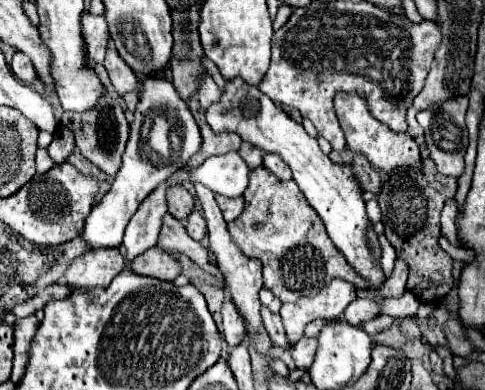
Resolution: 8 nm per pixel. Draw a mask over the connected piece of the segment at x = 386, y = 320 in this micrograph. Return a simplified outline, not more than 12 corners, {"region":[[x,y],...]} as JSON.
{"region":[[378,316],[362,324],[368,334],[388,330],[402,318]]}

